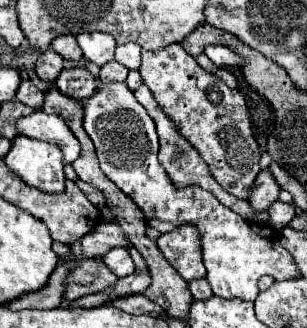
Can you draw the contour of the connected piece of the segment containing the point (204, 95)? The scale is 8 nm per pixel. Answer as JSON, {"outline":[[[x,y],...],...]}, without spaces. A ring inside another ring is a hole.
{"outline":[[[171,44],[155,52],[141,52],[141,80],[151,88],[157,104],[173,122],[177,132],[187,138],[199,156],[207,162],[211,176],[219,186],[241,200],[249,200],[251,186],[261,172],[261,150],[251,132],[247,102],[239,90],[229,88],[215,74],[203,70],[181,44]]]}

